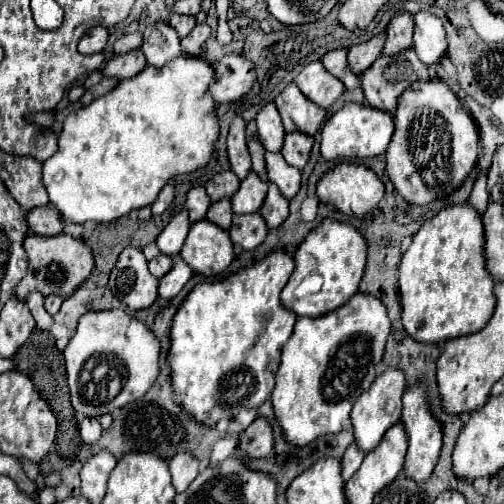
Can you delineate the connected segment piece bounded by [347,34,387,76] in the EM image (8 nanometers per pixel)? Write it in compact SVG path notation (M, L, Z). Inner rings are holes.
M379 34L375 38L371 38L369 42L363 42L363 44L357 44L357 46L349 48L349 56L347 56L349 66L357 76L361 76L361 72L365 72L377 60L377 56L381 56L385 36L387 34Z

